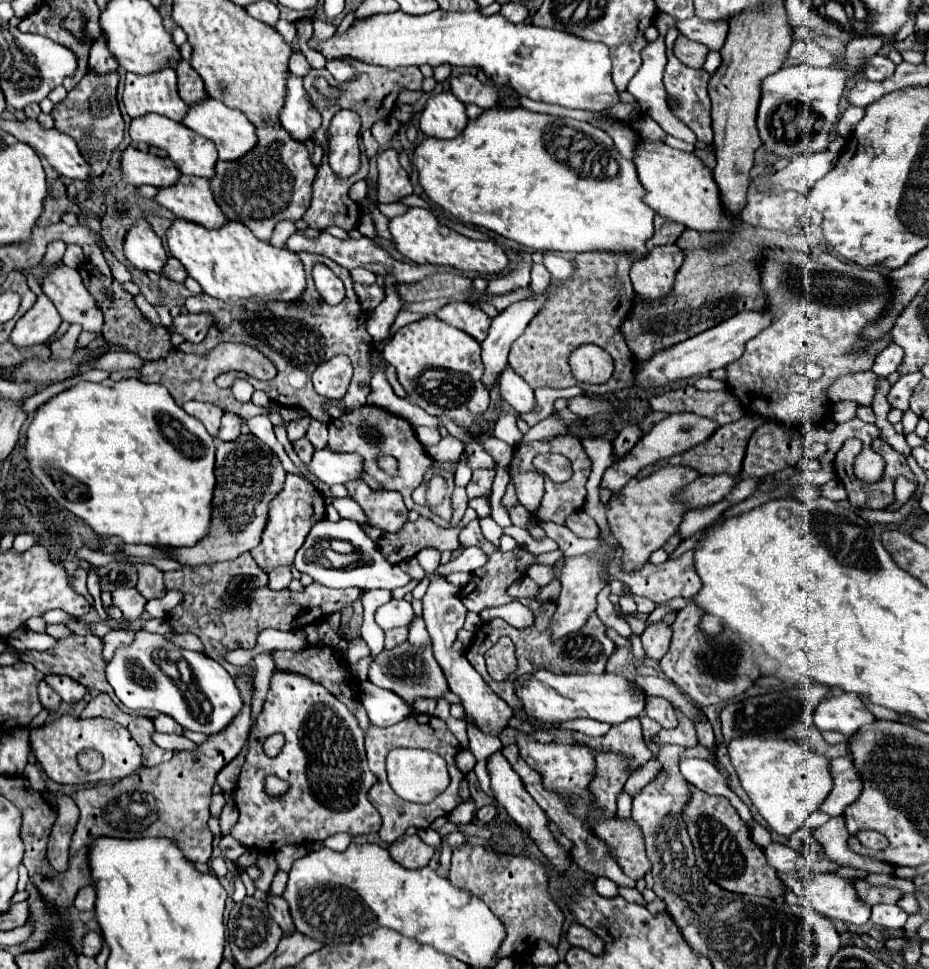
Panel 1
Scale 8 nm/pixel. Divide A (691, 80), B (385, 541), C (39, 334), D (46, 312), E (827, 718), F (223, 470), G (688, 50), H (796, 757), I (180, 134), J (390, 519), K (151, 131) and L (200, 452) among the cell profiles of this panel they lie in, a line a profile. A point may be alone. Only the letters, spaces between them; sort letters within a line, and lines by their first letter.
A
B
C D
E
F
G
H
I K
J
L

